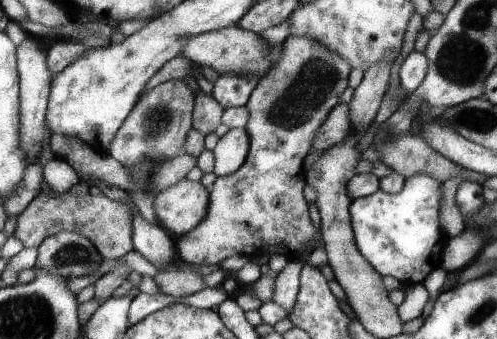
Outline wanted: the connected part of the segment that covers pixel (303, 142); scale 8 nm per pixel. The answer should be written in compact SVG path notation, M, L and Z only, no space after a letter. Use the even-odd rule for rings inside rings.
M305 36L287 37L282 60L258 83L246 104L251 112L246 127L251 136L248 158L232 174L219 177L212 185L209 211L202 222L176 238L182 261L219 266L233 254L267 259L276 253L300 261L313 243L323 245L317 242L321 230L312 224L304 196L307 171L303 162L311 152L316 131L348 88L352 68L325 44Z

